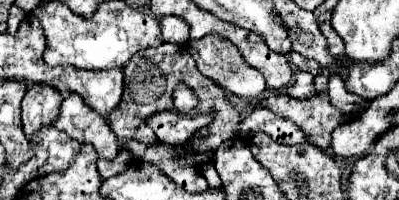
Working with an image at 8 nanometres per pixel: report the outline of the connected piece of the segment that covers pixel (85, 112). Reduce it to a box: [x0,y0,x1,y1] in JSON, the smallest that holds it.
[55,94,119,160]

